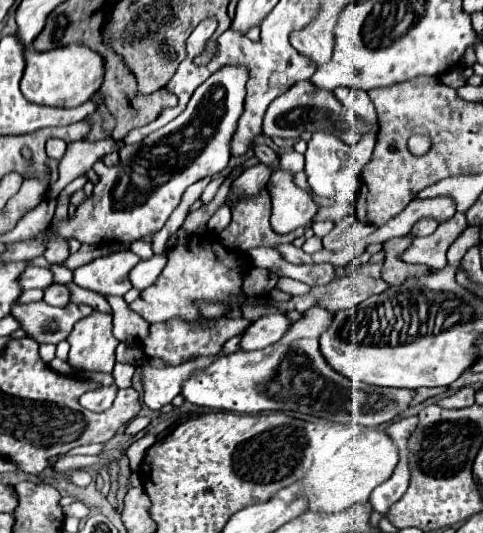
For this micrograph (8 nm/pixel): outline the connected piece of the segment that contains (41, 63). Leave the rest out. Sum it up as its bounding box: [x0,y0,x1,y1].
[21,45,103,107]

